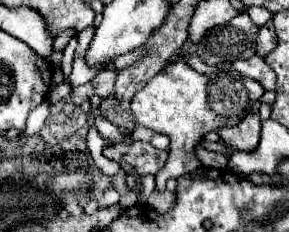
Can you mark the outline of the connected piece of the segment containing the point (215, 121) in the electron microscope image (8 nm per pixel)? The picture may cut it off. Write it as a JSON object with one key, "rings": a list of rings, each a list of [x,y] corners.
{"rings":[[[182,58],[158,72],[140,92],[136,92],[130,106],[140,126],[166,134],[170,138],[168,159],[156,174],[156,190],[164,190],[168,178],[180,178],[182,174],[200,168],[196,146],[202,142],[204,134],[220,130],[224,124],[238,124],[250,110],[250,106],[262,98],[262,94],[264,88],[252,78],[232,72],[200,74],[192,70]]]}

